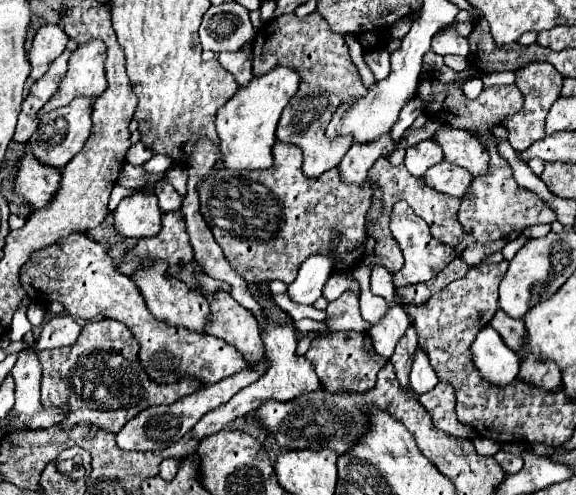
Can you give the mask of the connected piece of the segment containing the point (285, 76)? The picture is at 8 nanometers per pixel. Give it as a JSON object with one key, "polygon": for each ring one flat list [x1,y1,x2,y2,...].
{"polygon":[[274,66,262,76,252,76,248,86,242,86,218,112,216,132,220,136,222,166,232,170,264,170,272,164,272,146,276,142,276,124,284,106,298,92,300,74,294,68]]}

